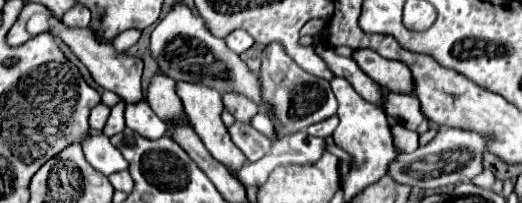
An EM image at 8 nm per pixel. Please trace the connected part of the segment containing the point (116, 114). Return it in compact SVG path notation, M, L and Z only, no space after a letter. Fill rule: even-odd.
M118 102L116 106L112 106L112 112L110 112L110 118L104 126L104 134L106 136L114 136L118 132L122 132L126 128L126 122L124 122L124 102Z

